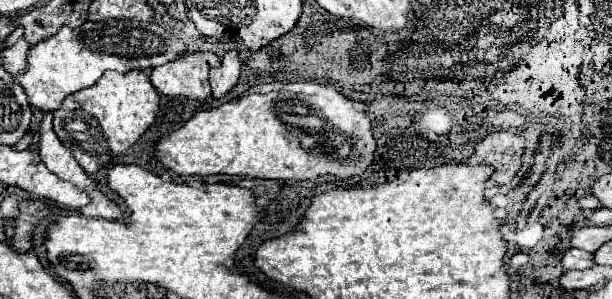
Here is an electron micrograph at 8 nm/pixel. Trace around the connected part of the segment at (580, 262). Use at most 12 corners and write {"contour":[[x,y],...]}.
{"contour":[[569,248],[563,258],[563,270],[589,268],[593,254]]}

